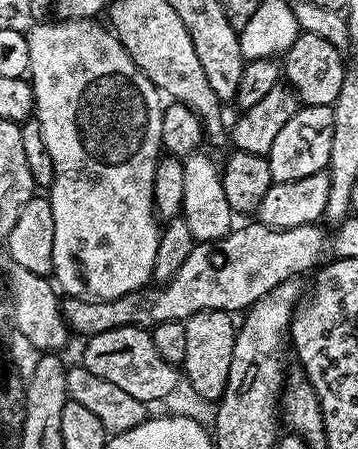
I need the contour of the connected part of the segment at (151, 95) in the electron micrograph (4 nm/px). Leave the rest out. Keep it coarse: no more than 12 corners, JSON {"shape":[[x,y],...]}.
{"shape":[[111,28],[26,36],[51,276],[152,281],[161,94]]}

